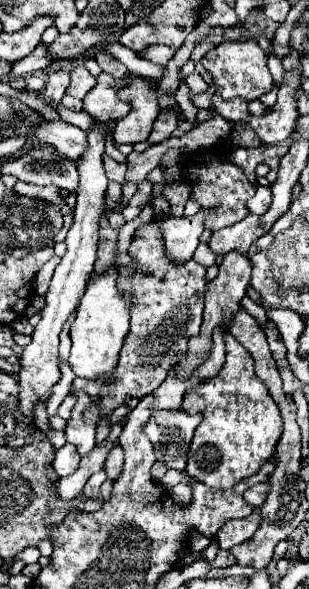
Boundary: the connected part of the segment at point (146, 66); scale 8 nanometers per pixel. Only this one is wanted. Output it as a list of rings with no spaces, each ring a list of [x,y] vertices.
[[[120,42],[108,44],[108,46],[104,48],[104,52],[108,52],[110,56],[114,56],[116,60],[120,60],[130,72],[136,72],[136,74],[142,74],[142,76],[148,76],[148,78],[162,78],[164,72],[166,72],[164,66],[140,58],[138,54],[134,54],[130,48],[122,46]]]

